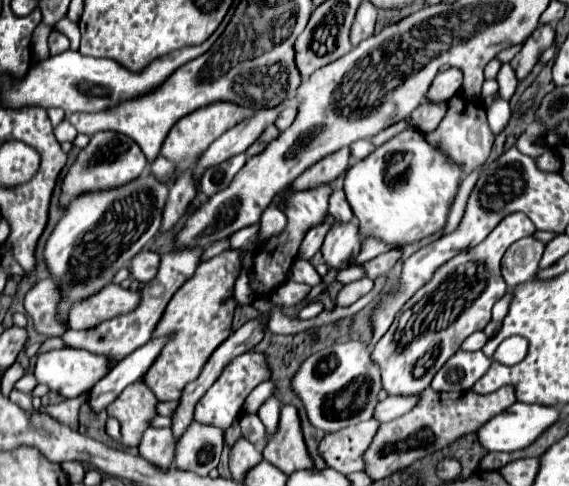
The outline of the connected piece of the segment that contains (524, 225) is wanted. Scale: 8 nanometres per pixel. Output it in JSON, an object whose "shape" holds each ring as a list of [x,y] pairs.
{"shape":[[[526,214],[506,216],[492,234],[488,234],[478,246],[460,252],[446,264],[442,264],[432,280],[424,284],[396,314],[392,326],[374,346],[372,360],[380,364],[382,386],[392,394],[412,396],[430,386],[436,372],[452,358],[464,338],[476,330],[484,330],[490,322],[492,306],[506,294],[506,282],[500,272],[500,260],[504,252],[516,240],[532,236],[536,232],[532,220]]]}

